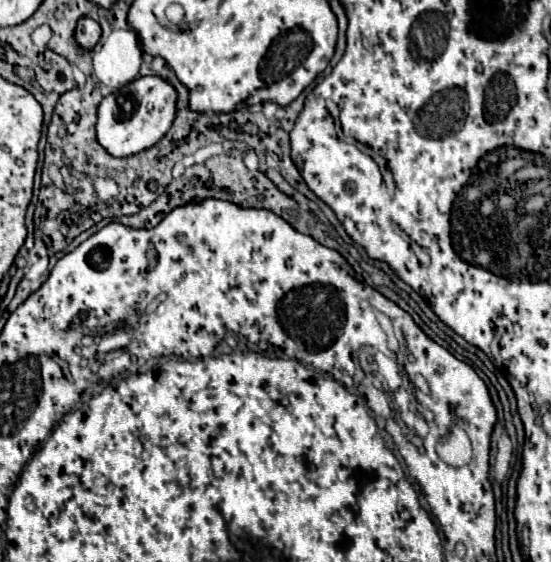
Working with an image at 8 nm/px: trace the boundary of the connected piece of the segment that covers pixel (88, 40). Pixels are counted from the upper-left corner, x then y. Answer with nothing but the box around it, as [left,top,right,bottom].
[74,18,102,52]

